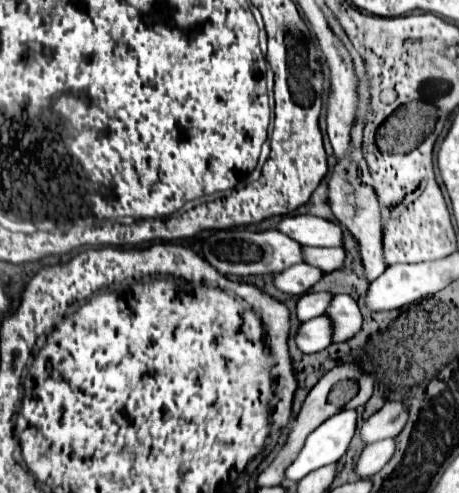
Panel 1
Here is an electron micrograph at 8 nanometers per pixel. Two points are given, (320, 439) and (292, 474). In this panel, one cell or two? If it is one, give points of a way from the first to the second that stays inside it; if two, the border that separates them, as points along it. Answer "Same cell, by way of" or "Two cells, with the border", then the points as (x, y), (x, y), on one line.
Same cell, by way of (303, 457)

